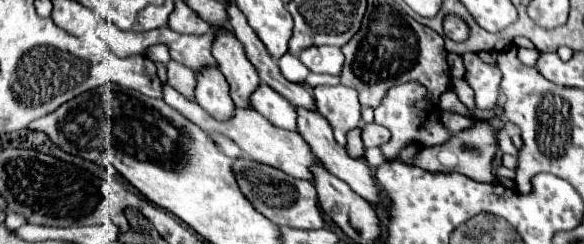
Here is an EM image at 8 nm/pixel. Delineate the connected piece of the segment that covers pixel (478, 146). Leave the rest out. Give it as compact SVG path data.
M477 120L473 122L471 128L465 128L461 132L451 134L451 138L445 144L439 146L429 146L423 148L415 160L415 164L423 170L429 172L461 172L469 178L475 178L477 182L497 182L495 172L493 172L493 158L497 152L497 138L495 138L495 128L487 120Z

